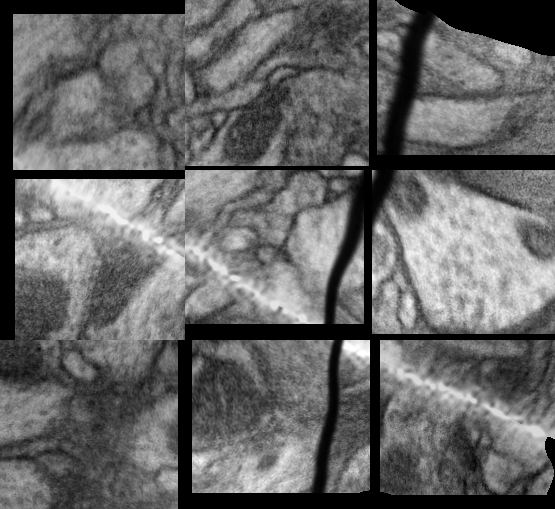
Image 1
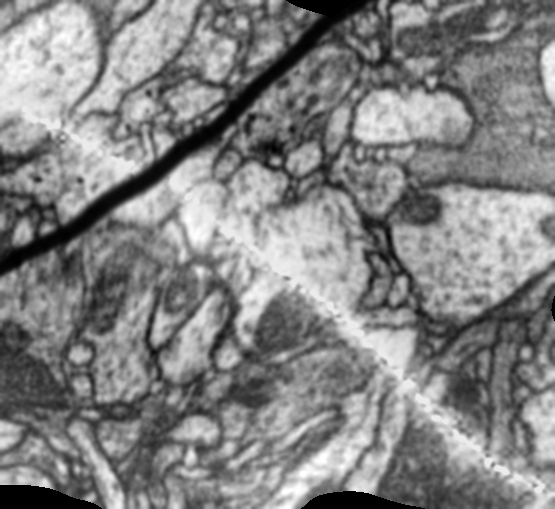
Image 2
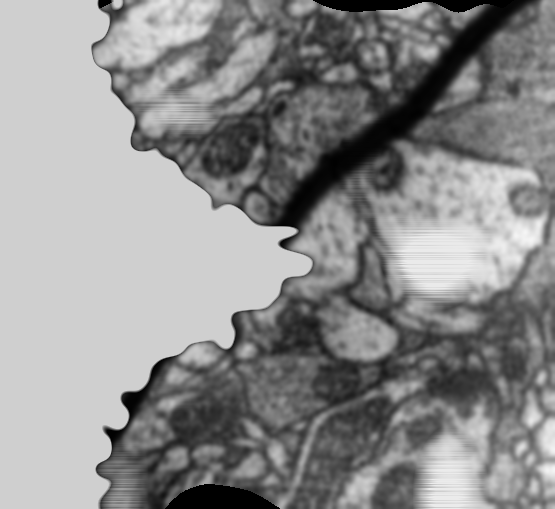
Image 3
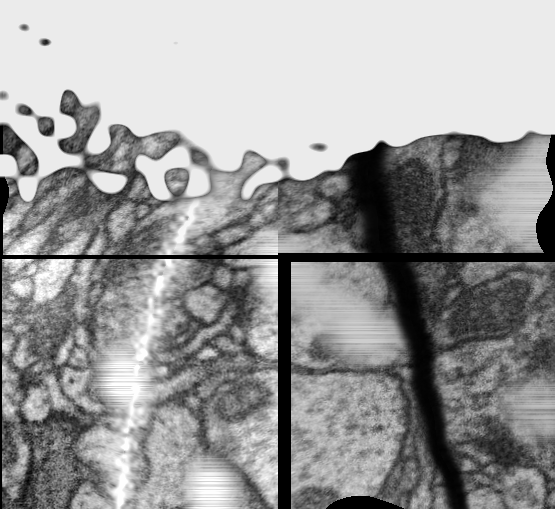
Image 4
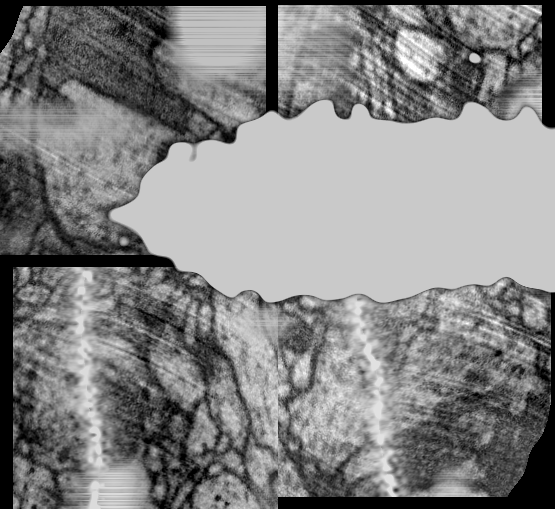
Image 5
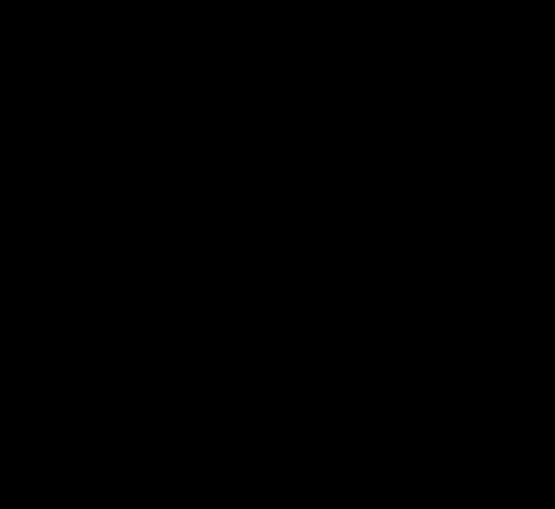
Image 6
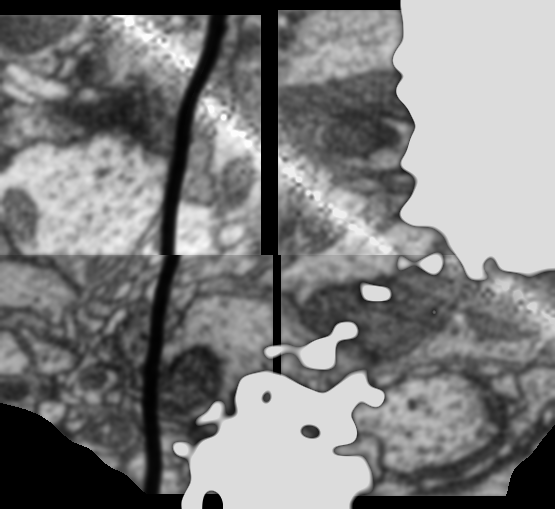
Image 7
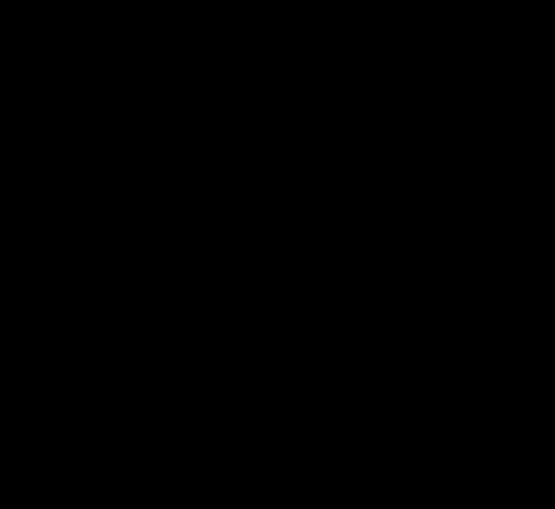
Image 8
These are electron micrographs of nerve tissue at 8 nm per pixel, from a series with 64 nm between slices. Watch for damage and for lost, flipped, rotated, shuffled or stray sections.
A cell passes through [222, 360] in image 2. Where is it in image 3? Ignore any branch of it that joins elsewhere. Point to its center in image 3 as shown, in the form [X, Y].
[243, 350]

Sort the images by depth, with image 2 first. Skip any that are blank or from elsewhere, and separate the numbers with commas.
2, 5, 3, 1, 4, 7

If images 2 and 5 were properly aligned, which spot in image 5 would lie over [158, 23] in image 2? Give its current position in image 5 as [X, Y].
[246, 327]

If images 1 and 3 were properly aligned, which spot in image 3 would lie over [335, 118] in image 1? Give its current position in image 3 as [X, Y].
[325, 140]

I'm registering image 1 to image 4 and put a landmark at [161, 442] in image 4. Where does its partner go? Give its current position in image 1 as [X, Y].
[432, 108]

